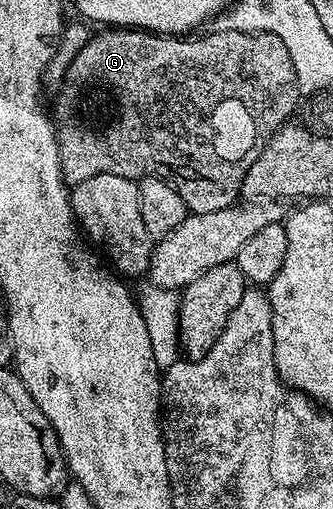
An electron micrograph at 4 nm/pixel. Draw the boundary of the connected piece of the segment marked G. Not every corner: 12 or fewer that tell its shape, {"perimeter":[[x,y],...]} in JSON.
{"perimeter":[[91,35],[54,98],[68,186],[240,200],[301,100],[276,35]]}

